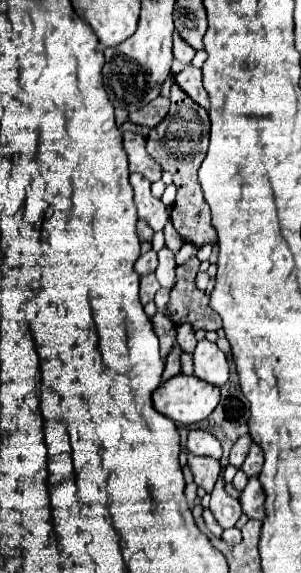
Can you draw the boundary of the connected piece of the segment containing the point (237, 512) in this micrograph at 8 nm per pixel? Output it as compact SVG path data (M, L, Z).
M222 475L218 477L216 485L214 485L214 491L212 491L212 499L210 499L210 511L214 513L214 517L218 519L218 523L228 529L228 527L234 527L236 521L240 519L242 515L242 509L240 509L240 501L230 497L226 491L224 491L224 479Z

